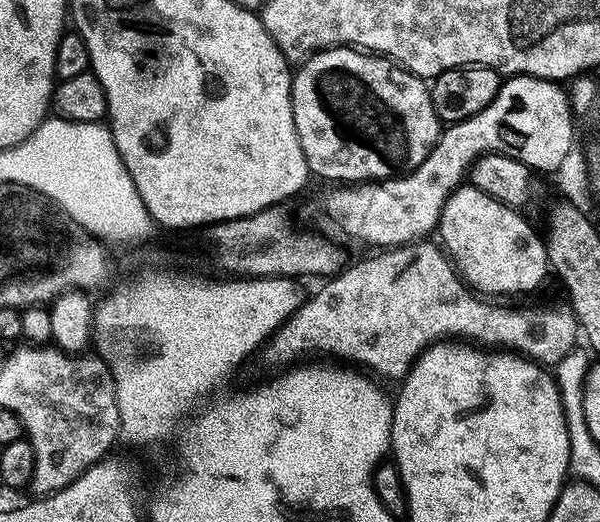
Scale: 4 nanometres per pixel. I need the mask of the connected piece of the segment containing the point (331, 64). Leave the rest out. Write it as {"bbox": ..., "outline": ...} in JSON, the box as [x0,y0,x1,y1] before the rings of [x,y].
{"bbox":[290,46,440,184],"outline":[[[352,46],[319,50],[293,71],[290,99],[296,132],[311,175],[331,178],[334,184],[361,184],[409,174],[432,152],[440,123],[432,108],[429,85],[397,62]]]}

